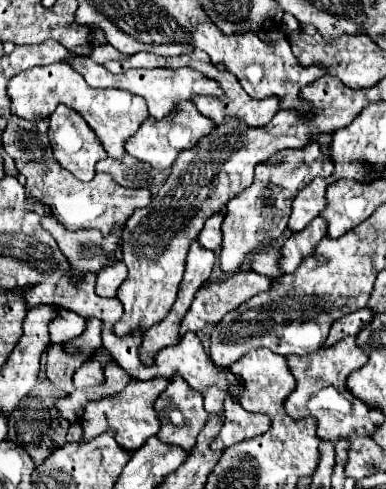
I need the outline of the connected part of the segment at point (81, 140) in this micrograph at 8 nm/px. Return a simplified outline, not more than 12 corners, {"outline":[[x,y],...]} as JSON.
{"outline":[[59,104],[48,137],[57,163],[91,181],[107,153],[85,119]]}

